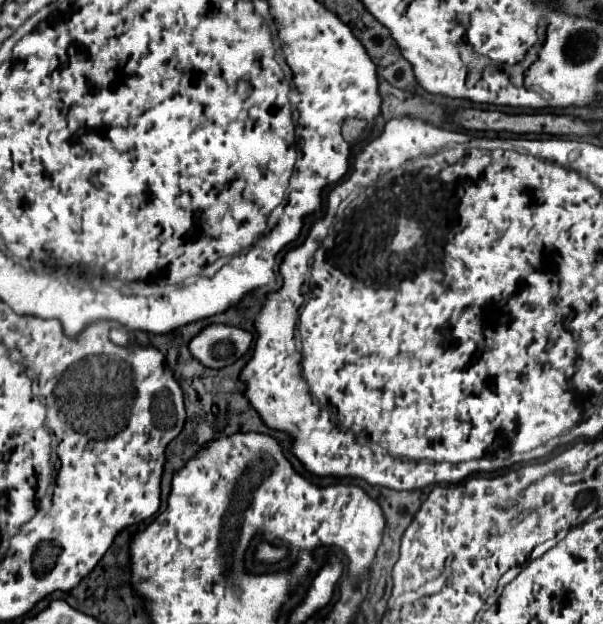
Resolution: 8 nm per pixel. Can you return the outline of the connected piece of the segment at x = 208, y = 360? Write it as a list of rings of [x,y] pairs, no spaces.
[[[209,324],[191,338],[189,352],[207,368],[225,368],[249,350],[251,340],[253,336],[237,326]]]

